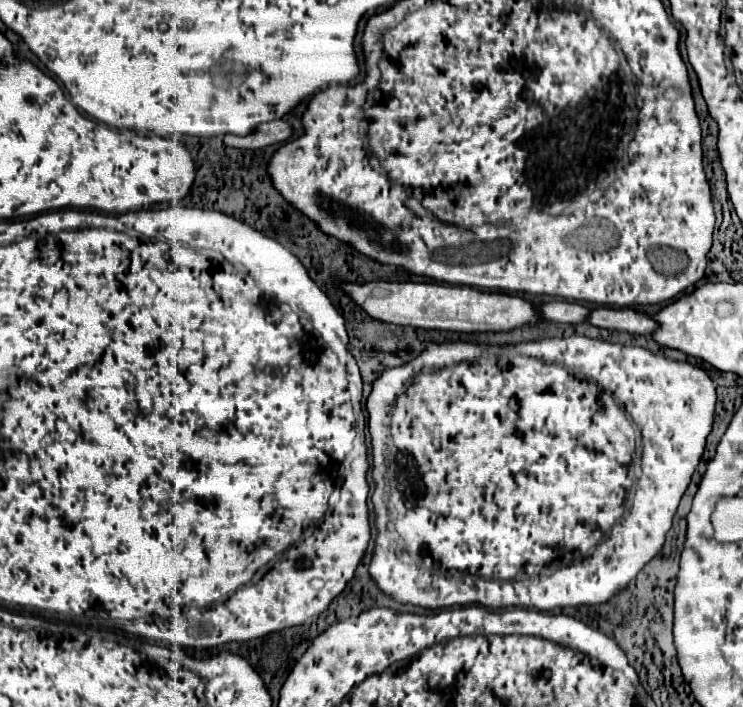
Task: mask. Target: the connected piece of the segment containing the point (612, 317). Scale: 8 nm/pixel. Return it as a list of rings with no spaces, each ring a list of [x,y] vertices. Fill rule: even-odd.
[[[594,308],[586,322],[606,330],[624,330],[630,334],[650,334],[658,324],[640,312],[630,308]]]

